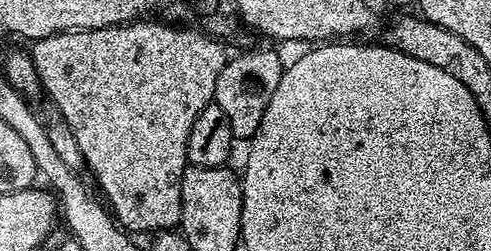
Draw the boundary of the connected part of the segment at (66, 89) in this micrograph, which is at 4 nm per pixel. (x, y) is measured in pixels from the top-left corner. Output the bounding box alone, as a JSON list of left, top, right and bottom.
[31,20,227,232]

